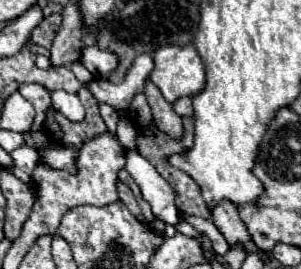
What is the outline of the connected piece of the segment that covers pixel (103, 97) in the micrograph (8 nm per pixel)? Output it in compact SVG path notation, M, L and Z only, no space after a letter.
M140 54L140 58L136 58L136 62L132 64L132 68L120 84L112 84L108 80L92 80L86 84L86 88L94 94L98 102L108 104L114 110L126 110L130 108L132 98L144 90L144 80L150 76L152 68L152 54Z

